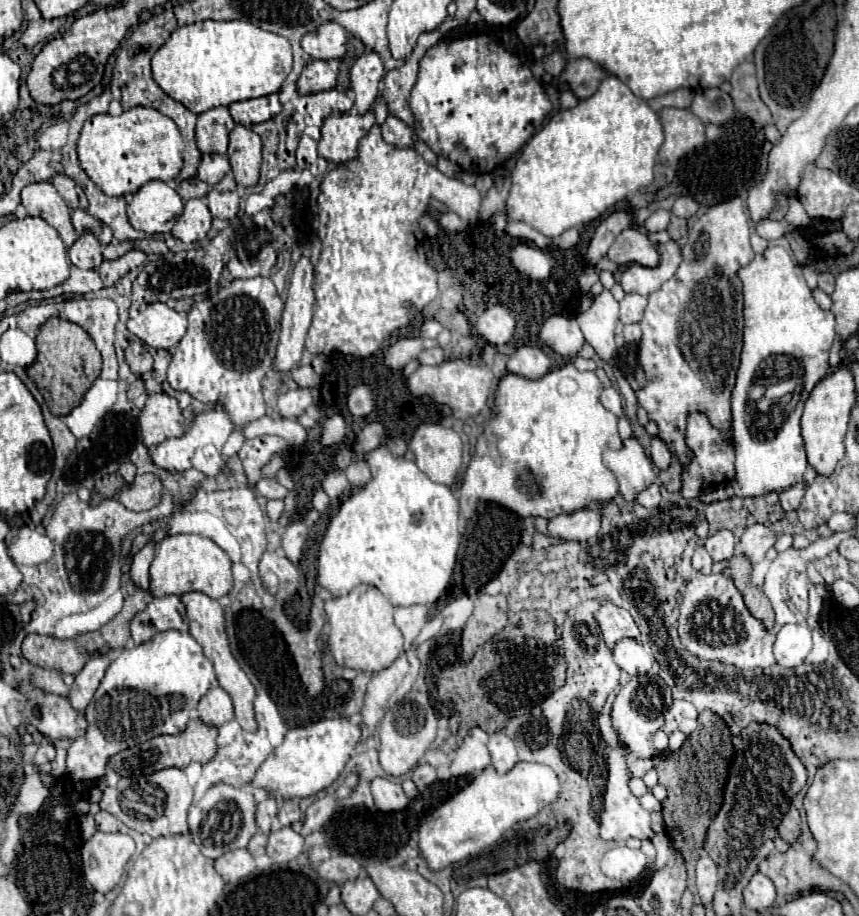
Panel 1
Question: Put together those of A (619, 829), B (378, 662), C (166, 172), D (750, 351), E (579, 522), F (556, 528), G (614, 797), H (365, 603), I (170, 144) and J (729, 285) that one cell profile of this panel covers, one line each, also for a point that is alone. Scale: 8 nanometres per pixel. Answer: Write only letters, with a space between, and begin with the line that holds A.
A G
B H
C I
D
E F
J

